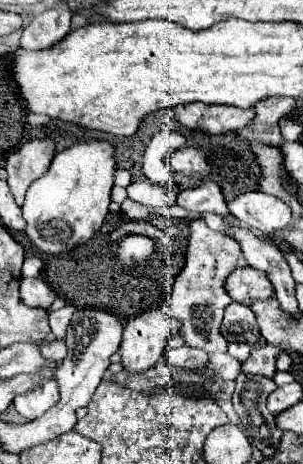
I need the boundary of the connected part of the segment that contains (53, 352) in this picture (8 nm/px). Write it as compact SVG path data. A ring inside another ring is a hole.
M51 340L51 342L43 342L39 344L41 348L41 354L49 360L57 360L61 362L65 356L67 356L67 346L65 346L65 340Z

